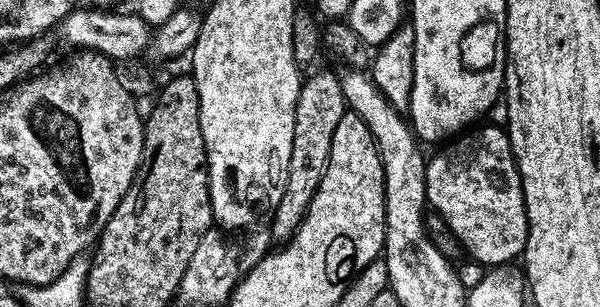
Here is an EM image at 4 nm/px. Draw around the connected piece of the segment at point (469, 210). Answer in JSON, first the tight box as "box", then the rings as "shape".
{"box":[426,125,531,268],"shape":[[[501,125],[481,126],[455,137],[449,144],[441,147],[443,150],[435,158],[431,157],[427,161],[426,197],[433,213],[439,214],[448,228],[452,228],[463,251],[473,261],[489,268],[513,263],[516,259],[514,257],[517,254],[519,257],[525,251],[526,237],[531,231],[526,223],[526,201],[522,195],[518,166],[514,162],[514,151],[510,149],[509,133]]]}

